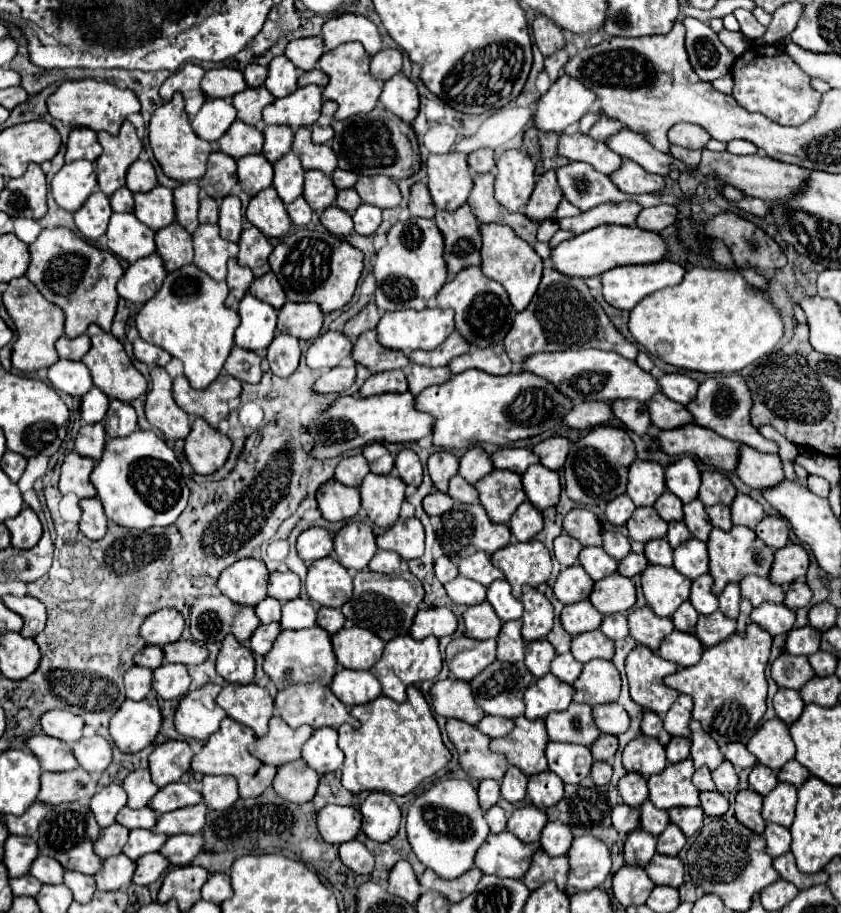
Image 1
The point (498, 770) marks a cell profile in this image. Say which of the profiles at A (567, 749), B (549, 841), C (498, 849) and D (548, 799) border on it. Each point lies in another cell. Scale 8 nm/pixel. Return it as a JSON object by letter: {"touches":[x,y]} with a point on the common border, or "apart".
{"A":"apart","B":"apart","C":"apart","D":"apart"}

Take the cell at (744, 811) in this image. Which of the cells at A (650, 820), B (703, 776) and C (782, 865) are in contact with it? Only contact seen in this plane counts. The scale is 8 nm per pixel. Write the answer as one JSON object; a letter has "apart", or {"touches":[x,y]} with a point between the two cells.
{"A":"apart","B":"apart","C":"apart"}

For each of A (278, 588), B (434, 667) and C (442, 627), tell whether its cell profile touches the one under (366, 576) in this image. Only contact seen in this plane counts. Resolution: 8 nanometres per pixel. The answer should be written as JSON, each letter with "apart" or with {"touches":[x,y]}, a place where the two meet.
{"A":"apart","B":{"touches":[397,635]},"C":{"touches":[413,619]}}

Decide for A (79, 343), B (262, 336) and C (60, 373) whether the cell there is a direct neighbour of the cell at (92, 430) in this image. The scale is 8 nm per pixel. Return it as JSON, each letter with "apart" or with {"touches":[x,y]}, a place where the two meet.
{"A":"apart","B":"apart","C":"apart"}

